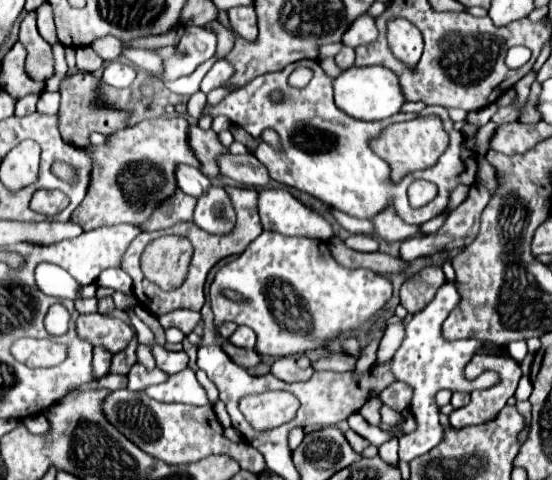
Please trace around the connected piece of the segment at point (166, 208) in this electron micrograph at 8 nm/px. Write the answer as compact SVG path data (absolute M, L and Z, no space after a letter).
M176 190L176 194L166 200L154 214L152 218L142 224L140 228L146 232L154 232L154 230L164 230L174 226L176 222L192 222L192 212L196 208L196 200L180 190Z

